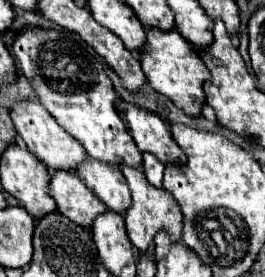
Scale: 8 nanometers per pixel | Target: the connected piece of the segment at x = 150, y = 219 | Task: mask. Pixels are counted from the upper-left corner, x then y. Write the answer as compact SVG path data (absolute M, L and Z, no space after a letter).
M122 167L122 173L124 173L124 177L126 177L128 185L130 185L130 191L132 191L132 205L126 211L124 221L126 221L128 237L134 243L134 247L140 253L148 251L152 247L152 243L154 243L156 233L160 233L160 231L166 231L170 235L170 241L178 243L180 235L182 235L182 213L180 213L180 207L174 201L174 197L168 191L156 189L154 185L150 185L148 179L144 177L144 173L140 173L140 171L134 171L130 167Z

